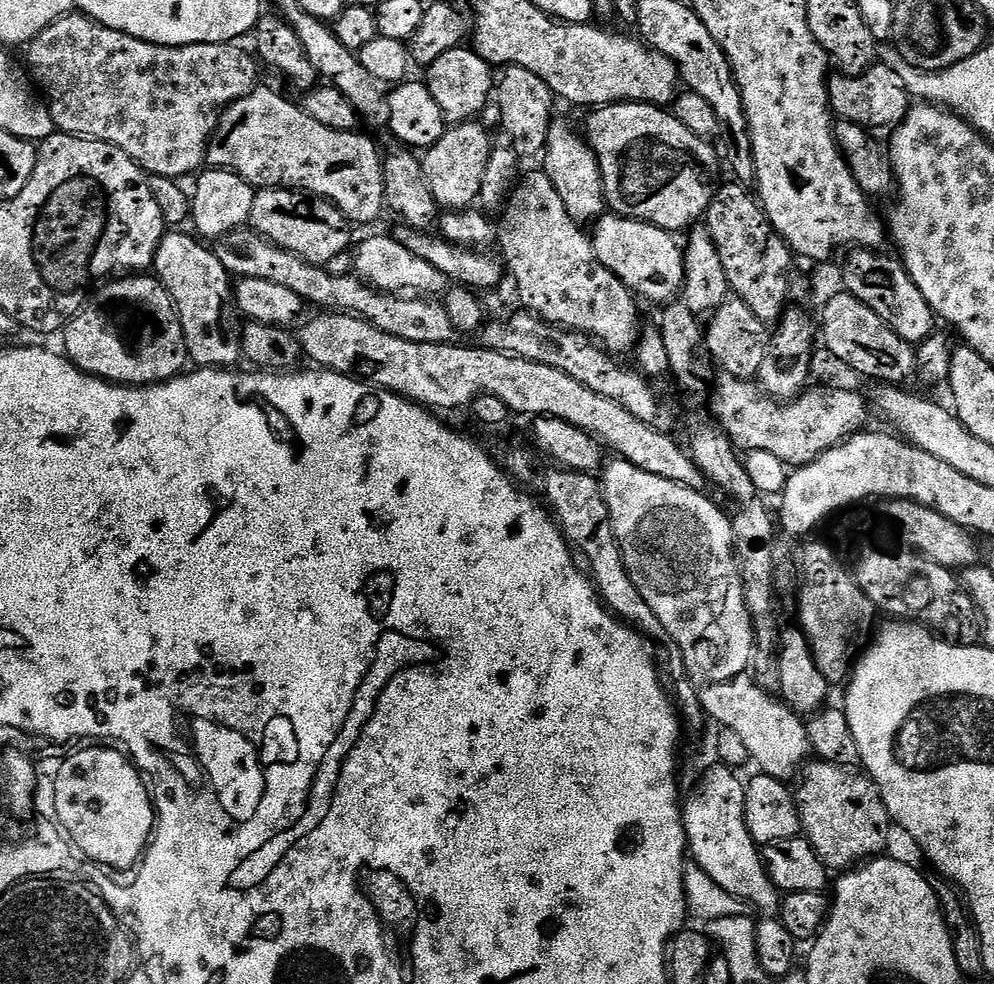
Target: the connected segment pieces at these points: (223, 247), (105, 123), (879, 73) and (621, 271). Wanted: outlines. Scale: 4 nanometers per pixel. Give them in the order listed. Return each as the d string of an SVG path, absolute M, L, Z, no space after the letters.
M251 227L235 228L215 241L214 251L218 262L226 266L233 277L266 278L287 286L309 305L317 304L317 309L330 312L346 312L370 322L394 338L406 338L410 342L430 342L431 344L450 344L457 339L456 328L450 322L443 303L432 298L413 298L408 294L377 292L371 284L364 283L359 276L331 276L327 267L311 264L290 250L278 247L266 237L253 232Z
M73 10L28 41L26 68L35 87L42 93L59 131L71 136L88 136L91 140L110 142L126 150L126 154L130 154L130 158L134 158L145 173L153 176L185 178L199 173L205 167L208 139L216 129L221 111L257 87L257 61L236 47L240 46L232 42L187 44L177 48L151 44L102 26L83 12Z
M873 63L863 74L832 74L828 79L828 103L831 111L840 120L848 120L852 124L863 124L869 129L895 129L904 120L910 107L910 97L906 82L897 74L890 63Z
M605 214L595 221L590 239L592 251L637 297L668 302L684 286L684 253L677 237L653 224L628 220L625 216Z

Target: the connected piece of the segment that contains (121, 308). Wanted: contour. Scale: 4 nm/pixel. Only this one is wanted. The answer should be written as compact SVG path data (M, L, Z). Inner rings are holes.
M155 275L121 276L124 276L121 280L112 278L101 283L89 295L80 313L64 325L63 351L82 371L114 384L139 386L173 380L185 371L190 357L170 294Z

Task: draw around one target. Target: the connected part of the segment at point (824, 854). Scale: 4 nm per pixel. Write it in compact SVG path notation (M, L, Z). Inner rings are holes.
M816 758L799 769L798 780L801 780L801 784L797 788L795 786L794 797L803 835L812 843L812 849L820 855L821 860L828 865L829 869L848 870L861 858L876 858L883 853L880 851L888 844L890 817L884 805L884 799L880 797L880 789L863 771L828 764Z

